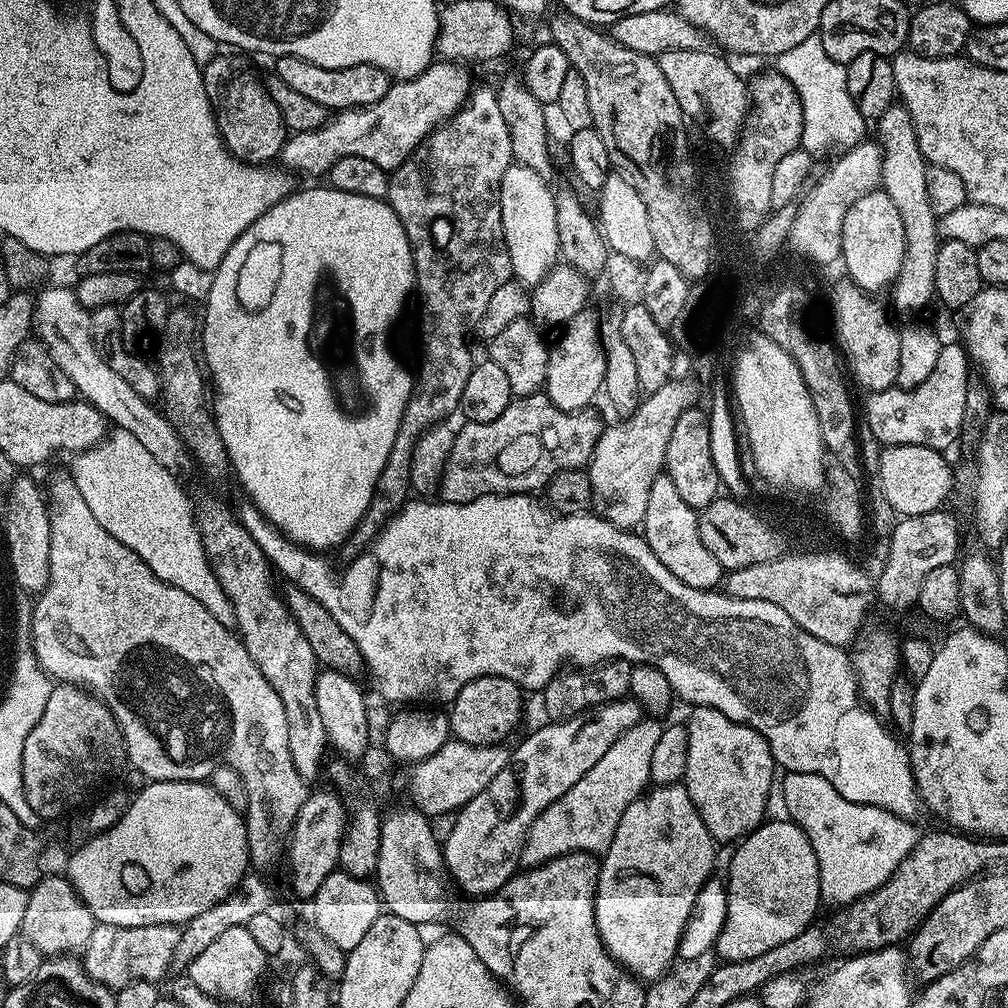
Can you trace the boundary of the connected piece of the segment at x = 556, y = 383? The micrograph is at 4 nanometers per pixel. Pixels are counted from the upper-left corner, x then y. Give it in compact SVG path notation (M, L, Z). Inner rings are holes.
M591 310L579 312L575 318L569 320L564 332L551 345L546 366L544 388L550 402L563 412L579 412L587 409L588 404L597 395L601 395L606 374L606 358L604 346L600 343L600 326L598 316Z

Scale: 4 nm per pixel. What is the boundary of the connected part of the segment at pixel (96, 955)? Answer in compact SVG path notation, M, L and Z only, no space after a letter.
M97 924L90 942L86 942L82 953L84 969L94 982L118 990L130 986L132 980L160 982L173 967L174 952L178 950L180 928L175 924L158 926L110 926Z

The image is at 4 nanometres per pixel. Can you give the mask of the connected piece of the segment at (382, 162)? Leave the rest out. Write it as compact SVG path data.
M440 58L429 64L428 68L422 74L415 76L414 79L396 80L386 90L386 98L378 98L378 102L374 102L365 108L350 108L337 111L335 115L322 126L318 126L317 129L289 135L288 139L284 141L284 149L280 151L279 163L293 174L305 172L308 176L323 177L330 170L330 166L334 166L334 162L338 162L338 158L358 156L360 158L370 158L370 162L378 162L378 166L395 170L402 162L406 162L409 154L439 124L449 120L459 108L464 107L468 99L468 93L474 84L471 74L464 68L467 67L463 63L447 62Z

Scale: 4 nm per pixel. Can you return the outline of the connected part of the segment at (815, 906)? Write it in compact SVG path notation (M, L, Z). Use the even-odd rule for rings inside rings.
M787 818L771 820L761 824L735 845L736 853L728 864L726 920L714 947L721 961L758 958L758 954L766 954L766 950L774 950L774 946L790 942L790 938L802 934L802 930L817 919L816 911L822 908L818 858L810 838L803 828Z

